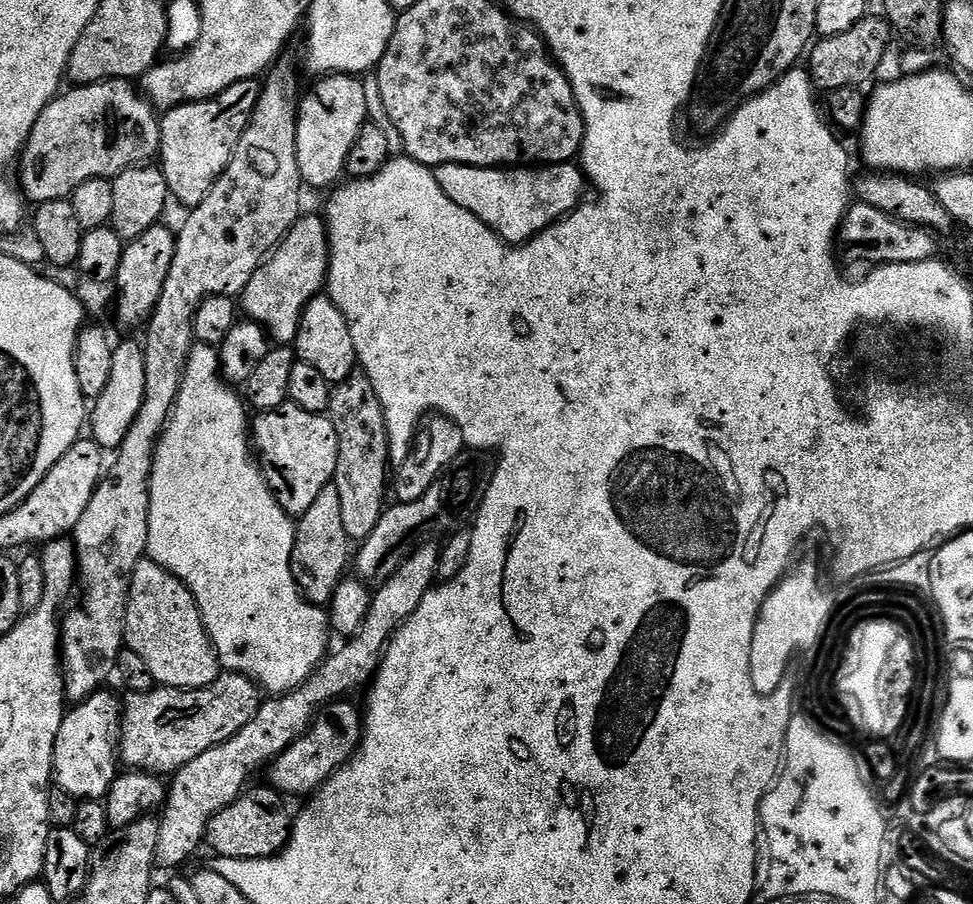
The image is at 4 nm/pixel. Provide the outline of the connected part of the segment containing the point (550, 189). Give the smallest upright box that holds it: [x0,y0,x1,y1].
[434,162,586,246]

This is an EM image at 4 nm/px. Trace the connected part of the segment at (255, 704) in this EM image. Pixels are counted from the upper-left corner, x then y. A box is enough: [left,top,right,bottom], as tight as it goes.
[119,671,262,774]

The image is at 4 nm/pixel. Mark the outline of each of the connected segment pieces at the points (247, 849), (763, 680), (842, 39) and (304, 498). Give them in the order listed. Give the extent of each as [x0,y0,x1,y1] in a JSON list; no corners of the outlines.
[[207,786,293,860],[750,563,832,696],[810,14,894,90],[250,402,340,518]]

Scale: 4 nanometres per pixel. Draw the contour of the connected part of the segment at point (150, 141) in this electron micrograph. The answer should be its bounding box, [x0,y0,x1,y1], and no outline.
[18,80,160,205]

